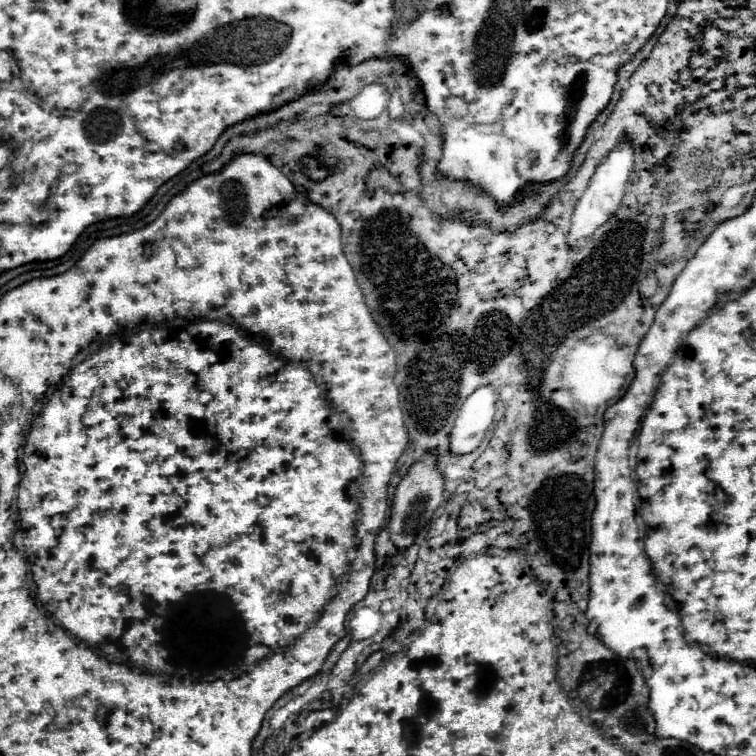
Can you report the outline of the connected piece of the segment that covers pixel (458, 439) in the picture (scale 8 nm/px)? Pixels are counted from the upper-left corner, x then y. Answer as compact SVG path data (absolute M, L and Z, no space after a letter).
M492 385L478 387L462 405L450 433L450 449L456 455L474 451L494 421L496 391Z

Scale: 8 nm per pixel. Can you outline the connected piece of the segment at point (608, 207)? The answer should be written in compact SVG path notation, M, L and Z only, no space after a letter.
M624 139L616 149L612 149L602 159L602 163L596 167L596 171L594 171L594 175L590 179L588 189L584 191L584 195L576 203L574 217L572 217L572 227L570 227L570 235L568 235L570 245L576 245L576 239L580 239L580 237L590 237L600 225L604 225L614 215L614 211L618 209L618 205L620 205L622 197L624 197L626 181L630 177L632 167L634 167L634 147L632 147L632 143L628 139Z

